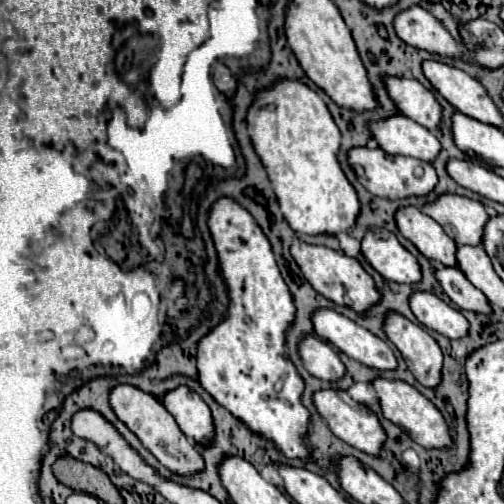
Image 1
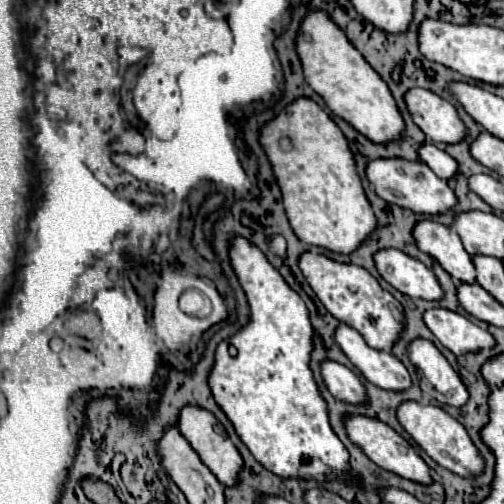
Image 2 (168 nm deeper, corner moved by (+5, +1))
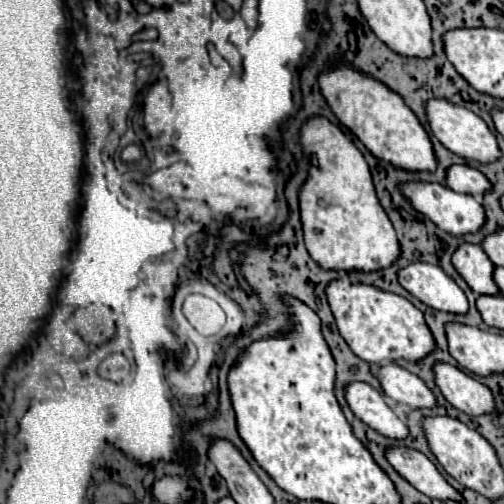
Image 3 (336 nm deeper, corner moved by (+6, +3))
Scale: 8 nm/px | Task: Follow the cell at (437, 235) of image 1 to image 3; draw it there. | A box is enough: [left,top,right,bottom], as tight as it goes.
[453,244,499,296]

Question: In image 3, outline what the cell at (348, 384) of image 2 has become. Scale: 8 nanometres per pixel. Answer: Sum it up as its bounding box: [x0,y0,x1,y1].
[345,382,409,440]

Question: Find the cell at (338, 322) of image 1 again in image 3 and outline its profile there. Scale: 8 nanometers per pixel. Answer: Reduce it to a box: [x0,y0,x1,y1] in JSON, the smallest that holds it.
[379,362,437,410]

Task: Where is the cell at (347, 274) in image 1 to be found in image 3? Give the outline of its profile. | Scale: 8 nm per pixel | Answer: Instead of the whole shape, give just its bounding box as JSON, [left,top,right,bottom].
[327,280,437,364]

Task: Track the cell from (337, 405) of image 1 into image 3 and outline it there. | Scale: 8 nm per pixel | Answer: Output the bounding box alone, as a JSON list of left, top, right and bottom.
[387,448,463,502]

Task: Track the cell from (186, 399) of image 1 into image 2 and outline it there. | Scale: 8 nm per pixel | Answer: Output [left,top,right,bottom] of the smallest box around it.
[178,404,242,484]

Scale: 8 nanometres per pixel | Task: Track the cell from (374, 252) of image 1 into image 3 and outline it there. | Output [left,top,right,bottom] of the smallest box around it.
[399,262,469,314]

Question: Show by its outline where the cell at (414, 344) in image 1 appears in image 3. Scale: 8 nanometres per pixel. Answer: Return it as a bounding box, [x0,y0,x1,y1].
[435,364,495,416]

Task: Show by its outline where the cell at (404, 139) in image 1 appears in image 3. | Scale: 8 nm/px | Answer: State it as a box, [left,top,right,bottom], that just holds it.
[449,166,491,196]

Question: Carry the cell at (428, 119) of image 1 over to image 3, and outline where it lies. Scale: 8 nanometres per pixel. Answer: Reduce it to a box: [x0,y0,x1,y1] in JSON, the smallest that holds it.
[427,100,501,164]

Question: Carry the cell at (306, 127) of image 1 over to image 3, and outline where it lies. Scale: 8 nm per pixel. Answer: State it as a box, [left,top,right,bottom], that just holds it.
[299,118,399,272]

